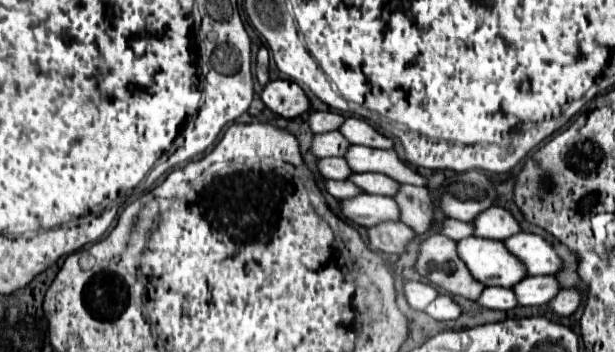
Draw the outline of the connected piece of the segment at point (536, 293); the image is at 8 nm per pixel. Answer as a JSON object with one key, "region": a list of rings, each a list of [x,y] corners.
{"region":[[[538,275],[524,277],[512,289],[514,295],[518,297],[518,305],[530,307],[530,305],[546,305],[560,291],[560,285],[554,275]]]}

